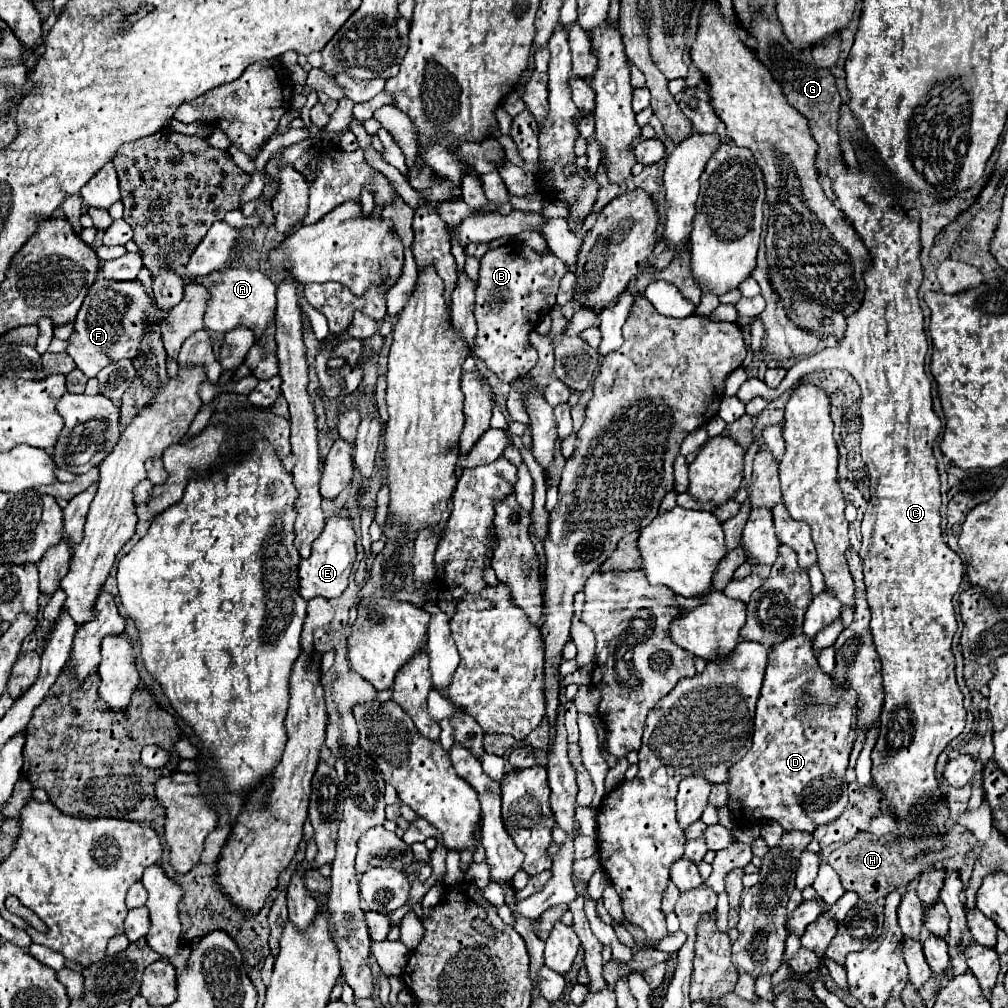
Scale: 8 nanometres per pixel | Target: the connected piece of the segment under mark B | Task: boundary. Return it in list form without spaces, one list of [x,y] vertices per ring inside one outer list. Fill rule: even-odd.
[[[510,241],[498,249],[490,249],[480,259],[474,309],[478,333],[472,345],[472,353],[480,357],[486,367],[498,375],[498,379],[510,383],[536,365],[538,353],[530,345],[528,335],[556,305],[558,283],[564,273],[566,267],[554,253],[538,255],[530,247],[524,247],[516,241]]]

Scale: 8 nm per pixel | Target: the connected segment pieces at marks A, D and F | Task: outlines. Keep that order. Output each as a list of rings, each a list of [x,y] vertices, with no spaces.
[[[230,267],[230,269],[212,271],[210,275],[198,277],[192,281],[198,285],[204,285],[210,293],[210,299],[206,303],[206,313],[204,313],[204,327],[210,331],[228,333],[238,325],[246,325],[256,331],[256,339],[258,339],[262,331],[266,329],[266,325],[274,319],[276,285],[264,273],[256,269],[246,269],[246,267],[232,269]]]
[[[794,635],[784,639],[784,643],[778,643],[776,647],[770,649],[768,655],[768,663],[766,663],[766,675],[764,675],[764,683],[762,683],[762,691],[756,703],[756,717],[754,717],[754,745],[752,749],[730,769],[730,781],[728,781],[728,807],[736,817],[748,817],[752,821],[762,821],[762,819],[774,819],[778,821],[786,831],[806,831],[812,833],[818,825],[830,823],[836,817],[842,815],[846,803],[848,803],[848,785],[846,785],[846,769],[848,769],[848,757],[852,751],[856,739],[856,695],[852,695],[852,691],[836,691],[836,687],[832,687],[832,675],[824,673],[816,661],[814,649],[812,649],[812,639],[808,639],[806,635]]]
[[[98,277],[78,311],[76,327],[68,339],[66,353],[86,377],[94,377],[102,371],[108,365],[106,359],[114,363],[120,359],[134,359],[146,327],[146,315],[156,317],[158,323],[166,317],[164,311],[154,307],[154,301],[146,295],[140,281],[108,281]]]

